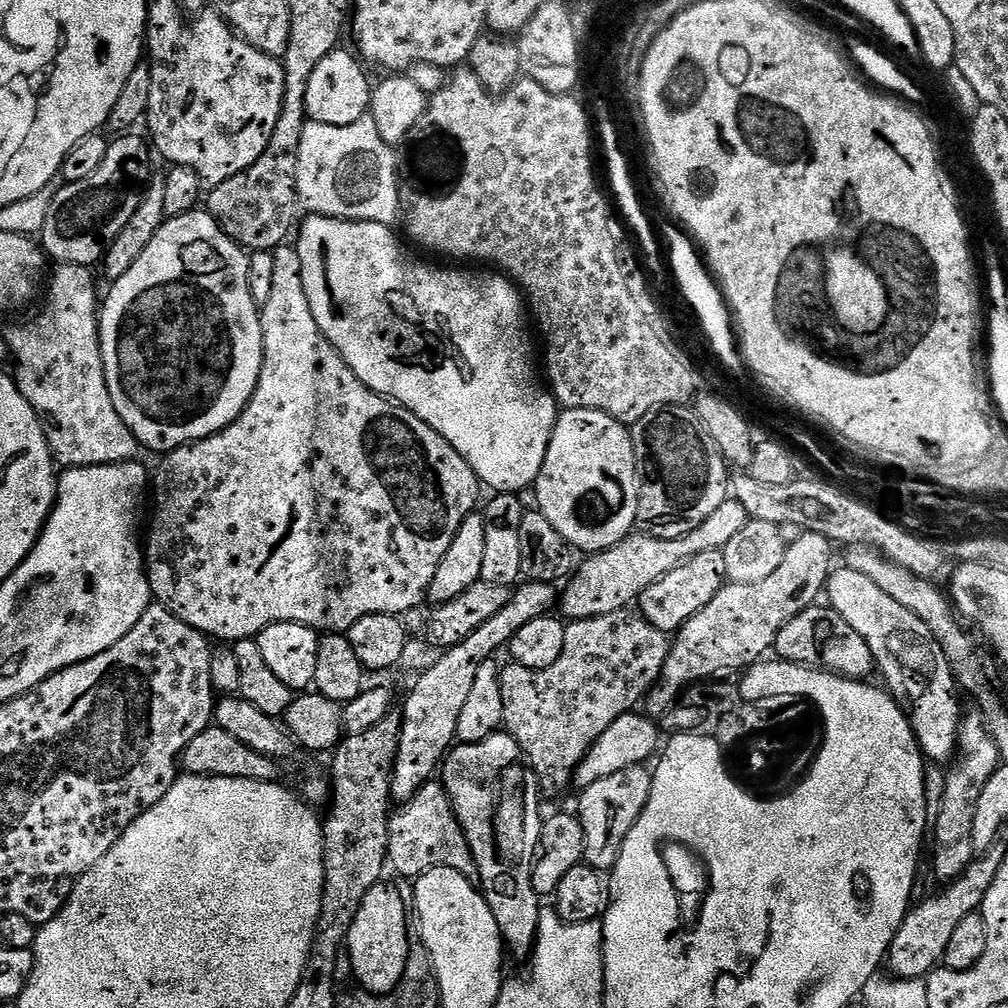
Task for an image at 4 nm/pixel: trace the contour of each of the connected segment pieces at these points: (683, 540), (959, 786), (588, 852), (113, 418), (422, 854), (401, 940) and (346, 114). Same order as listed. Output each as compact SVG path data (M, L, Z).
M730 498L722 502L722 506L714 510L714 514L693 523L691 530L678 538L629 534L625 540L610 546L604 552L591 553L581 563L580 569L563 585L562 595L558 600L559 611L564 611L563 615L572 622L599 621L602 614L614 614L614 610L635 605L642 590L646 590L646 586L654 586L654 582L658 582L662 574L670 574L670 570L682 566L698 554L706 554L706 550L723 550L726 542L730 542L730 538L734 538L734 534L738 534L748 520L742 502Z
M972 710L972 713L965 715L960 721L960 729L956 735L958 751L947 769L948 777L944 780L944 793L940 796L940 805L934 808L934 827L931 829L930 848L932 844L932 868L941 876L941 881L951 882L970 866L970 862L977 855L974 850L974 813L978 810L978 798L982 798L982 786L994 774L994 770L999 768L1002 761L998 754L996 743L992 740L990 730L986 726L984 717L979 711Z
M635 764L610 778L602 778L583 789L580 795L578 815L584 831L583 863L592 868L610 870L618 862L618 854L630 834L630 830L643 814L652 789L652 772L647 767Z
M56 264L53 269L53 272L51 269L50 279L46 284L48 297L44 300L44 309L29 324L16 324L6 333L11 359L13 361L16 359L17 364L16 372L14 371L16 388L24 395L26 402L30 402L30 406L36 412L36 417L44 425L44 437L48 440L48 449L52 451L53 461L61 469L102 466L103 464L127 464L135 461L137 459L136 448L138 449L138 441L135 434L130 430L130 426L126 426L126 422L122 422L122 414L118 414L118 410L110 398L110 390L106 382L106 374L104 373L104 359L100 349L100 309L102 307L102 300L99 295L96 297L96 280L92 277L93 269L83 264Z
M429 782L423 784L416 794L399 805L400 808L388 817L388 859L387 863L400 878L419 878L419 876L430 871L432 868L449 868L458 870L466 879L476 882L480 875L476 869L474 858L470 854L470 846L466 842L466 834L458 822L458 818L452 809L452 800L448 796L443 783Z
M388 882L375 884L370 894L362 898L346 941L346 959L352 963L356 983L367 992L393 992L404 977L409 950L406 910L402 898L398 898L398 890Z
M337 50L326 54L326 58L322 58L318 66L314 66L314 74L310 74L310 82L306 85L306 112L311 123L355 126L369 115L374 84L373 81L368 81L368 76L364 73L365 65L353 56Z

